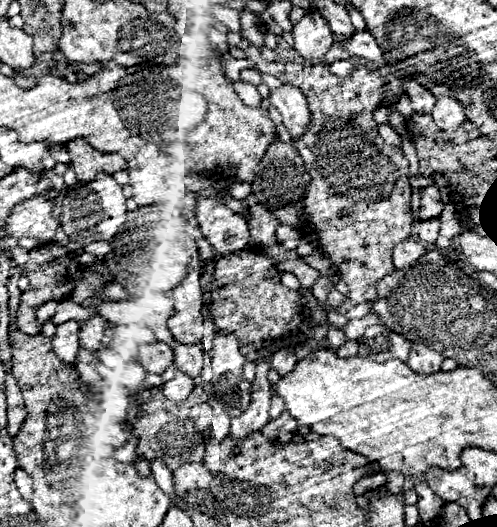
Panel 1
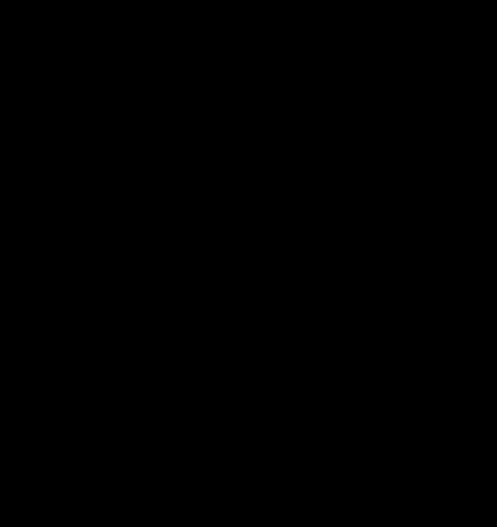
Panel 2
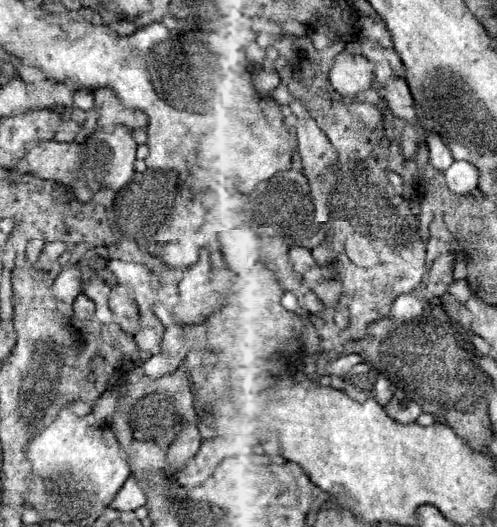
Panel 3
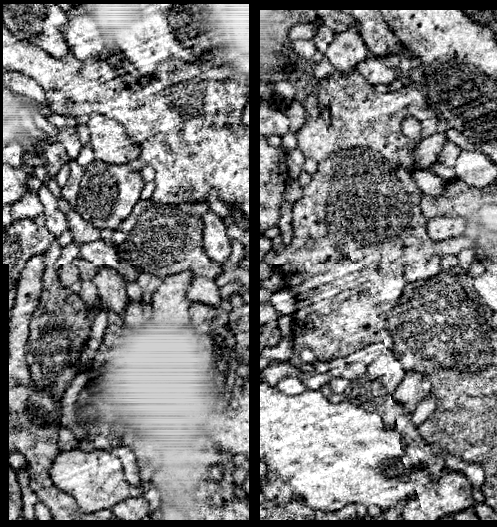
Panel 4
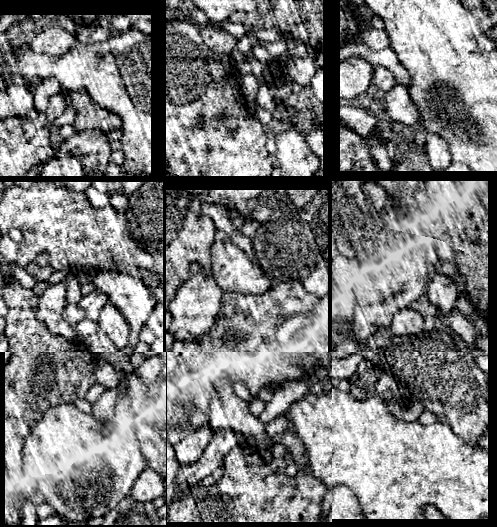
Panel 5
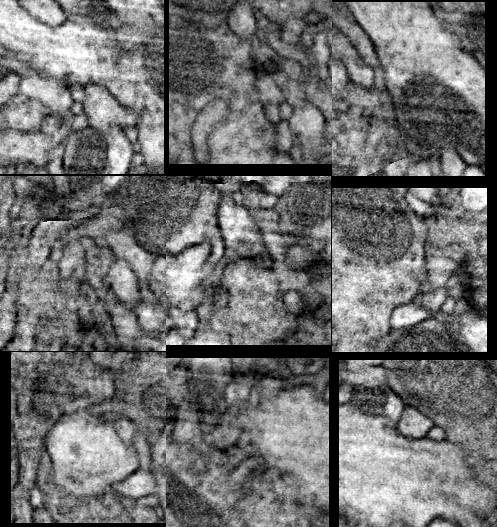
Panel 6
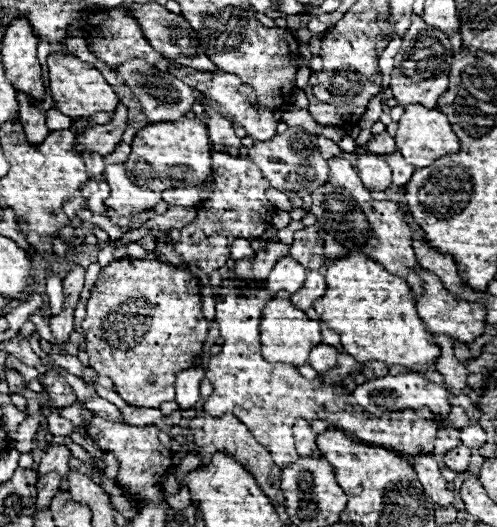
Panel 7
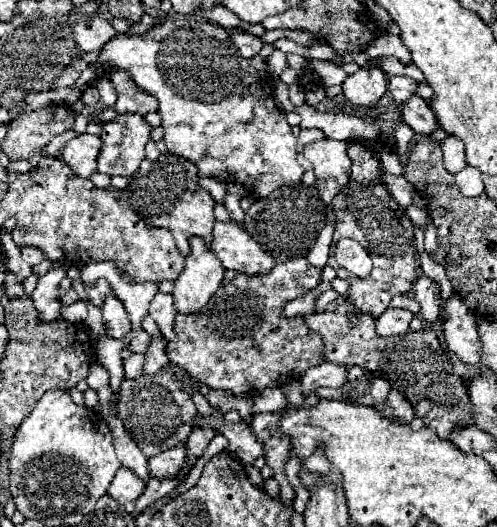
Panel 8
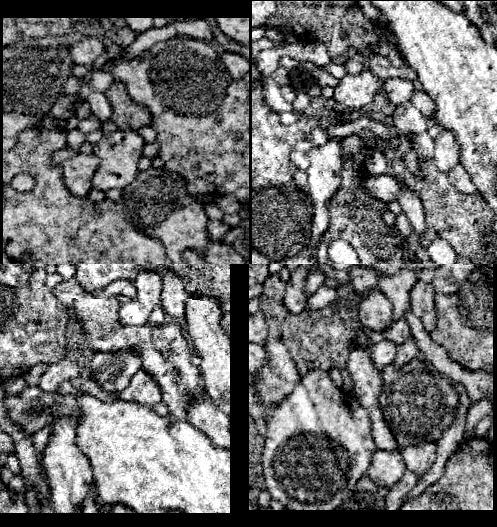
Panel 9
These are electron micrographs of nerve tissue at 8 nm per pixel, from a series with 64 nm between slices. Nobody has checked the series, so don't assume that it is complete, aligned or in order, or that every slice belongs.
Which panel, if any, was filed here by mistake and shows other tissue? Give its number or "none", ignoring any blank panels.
7

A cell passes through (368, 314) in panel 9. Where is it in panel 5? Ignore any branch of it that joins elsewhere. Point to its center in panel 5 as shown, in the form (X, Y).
(118, 329)

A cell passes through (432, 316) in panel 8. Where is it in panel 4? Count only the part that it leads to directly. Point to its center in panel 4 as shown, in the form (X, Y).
(439, 229)

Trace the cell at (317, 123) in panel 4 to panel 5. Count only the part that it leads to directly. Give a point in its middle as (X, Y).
(298, 164)

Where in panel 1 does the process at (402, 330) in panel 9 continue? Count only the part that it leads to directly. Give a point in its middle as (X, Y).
(156, 356)

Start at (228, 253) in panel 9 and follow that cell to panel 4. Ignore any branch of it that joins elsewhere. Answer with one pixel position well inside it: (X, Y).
(217, 243)

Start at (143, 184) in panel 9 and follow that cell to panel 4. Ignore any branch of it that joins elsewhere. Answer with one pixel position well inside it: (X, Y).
(165, 247)

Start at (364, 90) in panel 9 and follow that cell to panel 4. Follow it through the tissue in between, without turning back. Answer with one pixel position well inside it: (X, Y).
(348, 48)

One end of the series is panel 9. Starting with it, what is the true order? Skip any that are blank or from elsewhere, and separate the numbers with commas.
9, 8, 5, 3, 1, 6, 4

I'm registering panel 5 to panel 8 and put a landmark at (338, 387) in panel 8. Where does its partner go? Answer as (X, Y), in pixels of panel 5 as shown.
(350, 379)

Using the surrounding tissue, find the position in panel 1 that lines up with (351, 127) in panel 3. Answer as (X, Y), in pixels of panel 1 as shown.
(328, 90)

